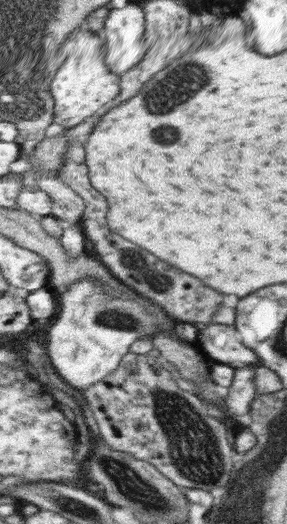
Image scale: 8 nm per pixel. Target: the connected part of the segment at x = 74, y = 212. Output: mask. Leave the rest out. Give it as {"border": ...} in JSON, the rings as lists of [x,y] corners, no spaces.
{"border":[[[50,177],[39,182],[54,198],[53,216],[69,221],[76,227],[82,226],[82,218],[86,213],[86,202],[64,179]]]}

